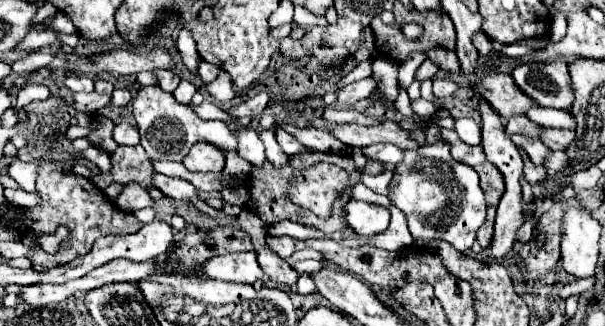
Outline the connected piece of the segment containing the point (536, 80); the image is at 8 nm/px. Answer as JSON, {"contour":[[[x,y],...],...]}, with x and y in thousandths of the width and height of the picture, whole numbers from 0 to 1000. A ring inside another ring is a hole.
{"contour":[[[873,193],[846,218],[853,261],[886,304],[896,328],[942,334],[949,310],[945,248],[939,230],[939,193]]]}

